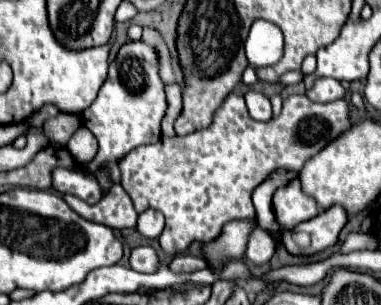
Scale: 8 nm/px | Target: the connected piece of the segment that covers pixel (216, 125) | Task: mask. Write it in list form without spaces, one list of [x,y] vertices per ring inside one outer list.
[[[235,94],[229,96],[219,114],[209,128],[185,136],[167,138],[163,136],[159,144],[139,146],[131,150],[123,160],[119,160],[121,170],[121,186],[131,196],[135,210],[155,208],[165,216],[165,228],[159,236],[159,244],[169,254],[179,254],[187,250],[193,242],[209,244],[219,238],[223,226],[231,220],[253,220],[255,208],[251,202],[253,190],[265,182],[273,172],[287,170],[287,172],[301,172],[303,164],[323,150],[331,138],[337,138],[343,130],[349,128],[349,108],[345,100],[335,100],[327,104],[311,102],[307,96],[289,96],[283,100],[283,110],[279,116],[271,118],[269,122],[255,122],[245,106],[243,96]]]

